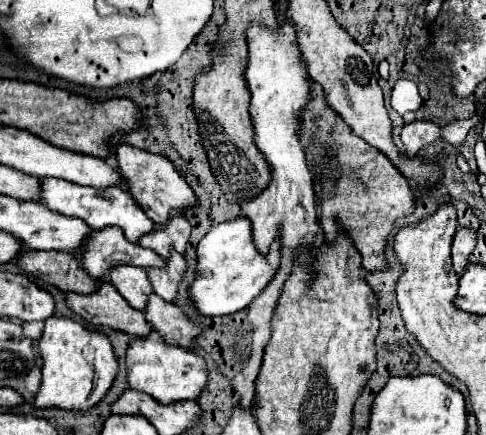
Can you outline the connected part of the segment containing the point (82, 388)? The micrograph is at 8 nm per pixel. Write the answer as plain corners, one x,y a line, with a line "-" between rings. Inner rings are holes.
49,317
45,321
43,335
39,339
39,351
41,351
41,385
35,395
35,407
59,407
69,411
85,411
101,401
105,391
111,387
115,373
117,373
117,361
111,347
111,341
105,333
89,331
81,323
67,319
67,317
-
95,373
97,373
97,393
91,393
95,387

